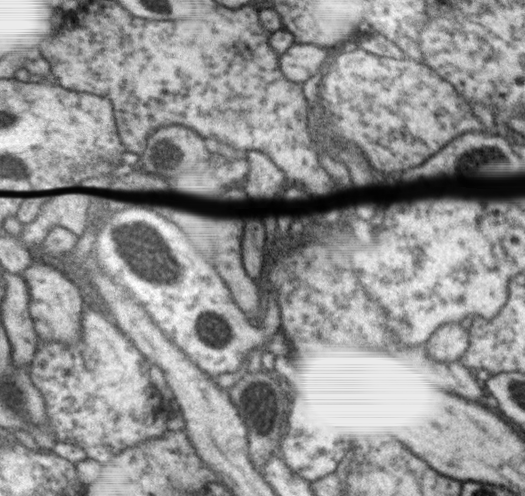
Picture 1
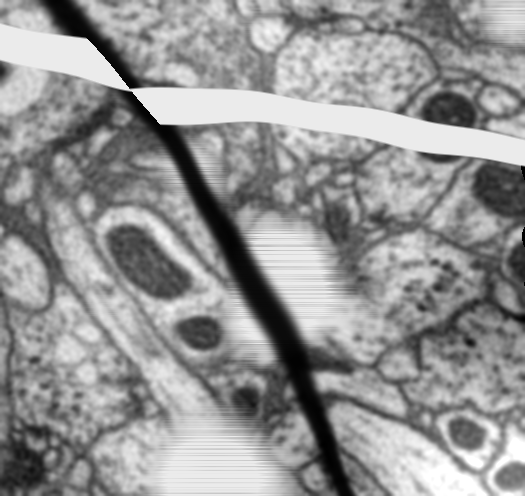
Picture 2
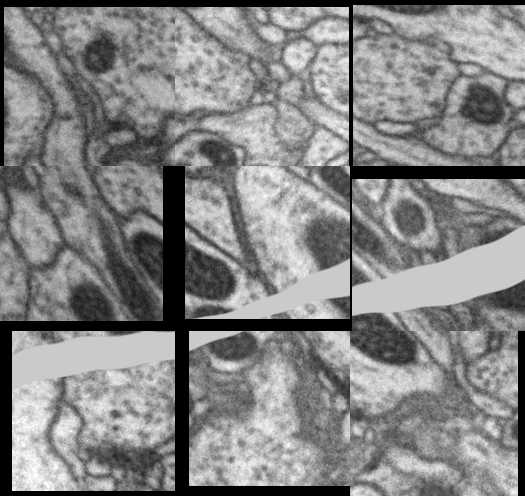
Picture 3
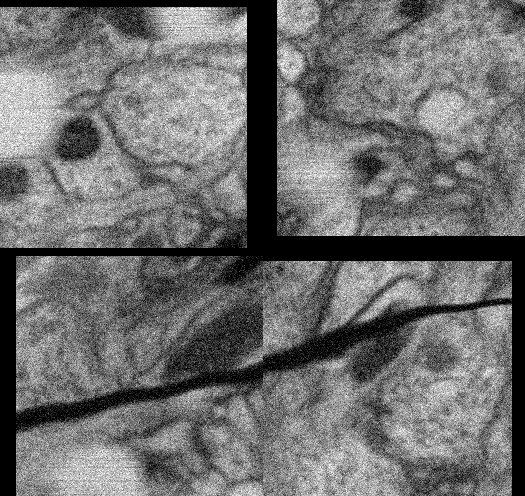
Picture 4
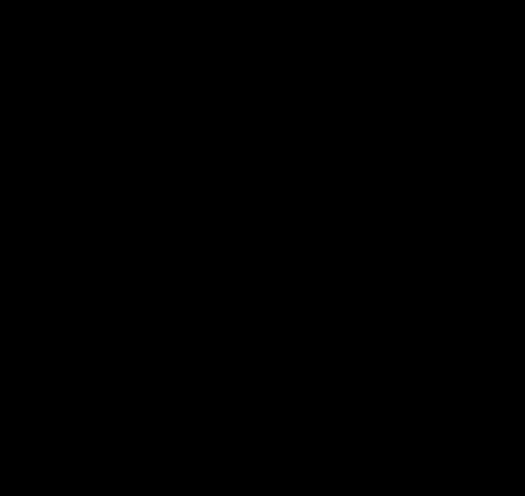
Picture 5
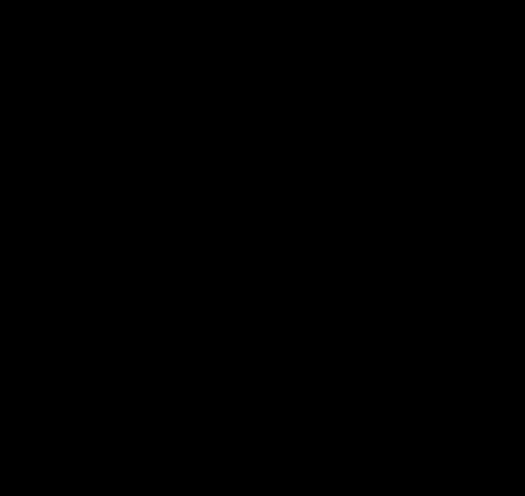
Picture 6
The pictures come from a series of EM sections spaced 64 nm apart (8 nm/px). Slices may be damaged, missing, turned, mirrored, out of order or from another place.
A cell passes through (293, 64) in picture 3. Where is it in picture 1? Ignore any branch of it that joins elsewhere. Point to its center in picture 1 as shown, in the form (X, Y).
(301, 61)

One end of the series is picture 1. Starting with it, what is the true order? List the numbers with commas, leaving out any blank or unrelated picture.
1, 2, 4, 3

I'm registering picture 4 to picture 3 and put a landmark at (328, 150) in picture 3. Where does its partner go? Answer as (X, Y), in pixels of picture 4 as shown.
(223, 199)

